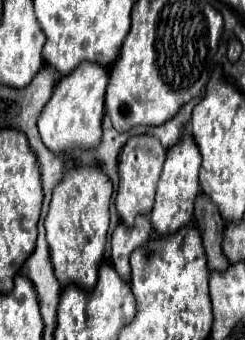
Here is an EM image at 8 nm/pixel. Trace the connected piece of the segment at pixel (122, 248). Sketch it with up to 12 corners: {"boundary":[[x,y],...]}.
{"boundary":[[145,216],[135,226],[119,224],[111,236],[111,262],[129,282],[131,252],[145,244],[151,224]]}

